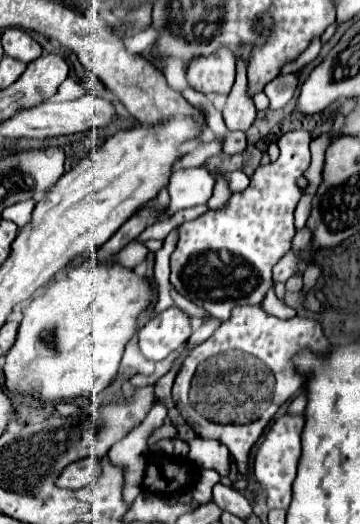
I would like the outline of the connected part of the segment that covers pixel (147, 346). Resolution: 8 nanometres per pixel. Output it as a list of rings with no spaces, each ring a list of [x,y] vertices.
[[[170,307],[158,313],[154,319],[150,319],[138,331],[140,351],[146,359],[162,361],[172,351],[182,347],[190,335],[192,335],[190,317],[182,309]]]

